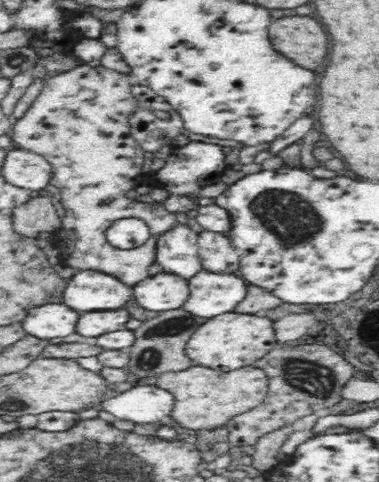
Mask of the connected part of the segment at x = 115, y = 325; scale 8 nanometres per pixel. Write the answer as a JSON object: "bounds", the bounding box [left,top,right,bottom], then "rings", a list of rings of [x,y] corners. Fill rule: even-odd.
{"bounds":[76,308,130,336],"rings":[[[120,308],[120,310],[102,310],[102,312],[88,312],[82,314],[78,319],[76,332],[82,336],[102,336],[106,332],[124,330],[126,322],[130,320],[130,314]]]}

